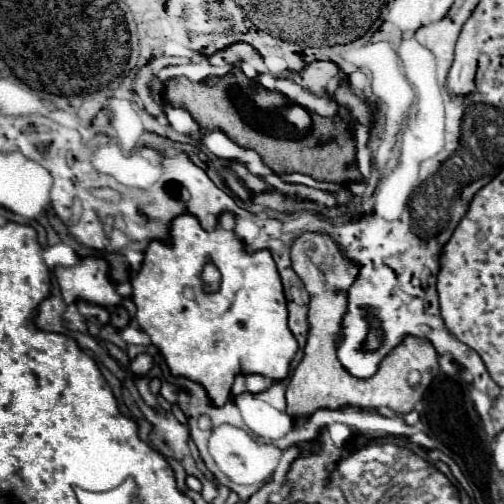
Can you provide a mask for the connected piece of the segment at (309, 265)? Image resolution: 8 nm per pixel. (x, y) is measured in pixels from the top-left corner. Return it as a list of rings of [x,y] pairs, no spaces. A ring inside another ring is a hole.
[[[304,233],[300,235],[292,249],[292,267],[298,277],[304,281],[310,293],[310,333],[308,343],[304,349],[304,359],[296,367],[294,375],[288,381],[286,389],[286,413],[294,419],[310,417],[318,409],[344,409],[344,407],[358,407],[368,411],[378,411],[382,407],[394,413],[410,413],[416,403],[422,399],[422,389],[430,385],[430,381],[438,375],[438,353],[426,339],[406,337],[402,345],[398,345],[382,363],[374,377],[360,381],[348,375],[340,361],[336,359],[336,337],[342,325],[342,315],[346,313],[346,291],[352,285],[358,269],[352,267],[344,255],[340,253],[338,245],[322,233]],[[418,373],[418,379],[410,375]]]

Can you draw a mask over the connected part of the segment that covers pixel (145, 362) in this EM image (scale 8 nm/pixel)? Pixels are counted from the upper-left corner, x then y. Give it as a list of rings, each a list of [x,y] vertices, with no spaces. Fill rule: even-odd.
[[[138,355],[132,363],[130,363],[130,371],[136,375],[136,377],[148,377],[148,371],[152,367],[152,357],[150,355]]]

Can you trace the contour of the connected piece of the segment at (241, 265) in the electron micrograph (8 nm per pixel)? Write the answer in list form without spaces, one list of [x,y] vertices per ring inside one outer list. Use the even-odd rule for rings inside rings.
[[[180,215],[170,227],[172,245],[152,241],[144,253],[144,263],[132,283],[132,301],[136,305],[136,323],[148,333],[150,341],[162,353],[170,373],[174,377],[186,377],[204,387],[210,403],[222,407],[230,399],[230,389],[236,375],[258,373],[270,381],[284,381],[290,371],[290,361],[298,351],[298,343],[288,329],[288,309],[282,291],[282,281],[276,271],[276,263],[270,251],[248,253],[244,243],[224,229],[206,233],[198,219],[192,215]],[[206,261],[212,261],[220,271],[220,287],[214,293],[204,291],[200,281]]]

